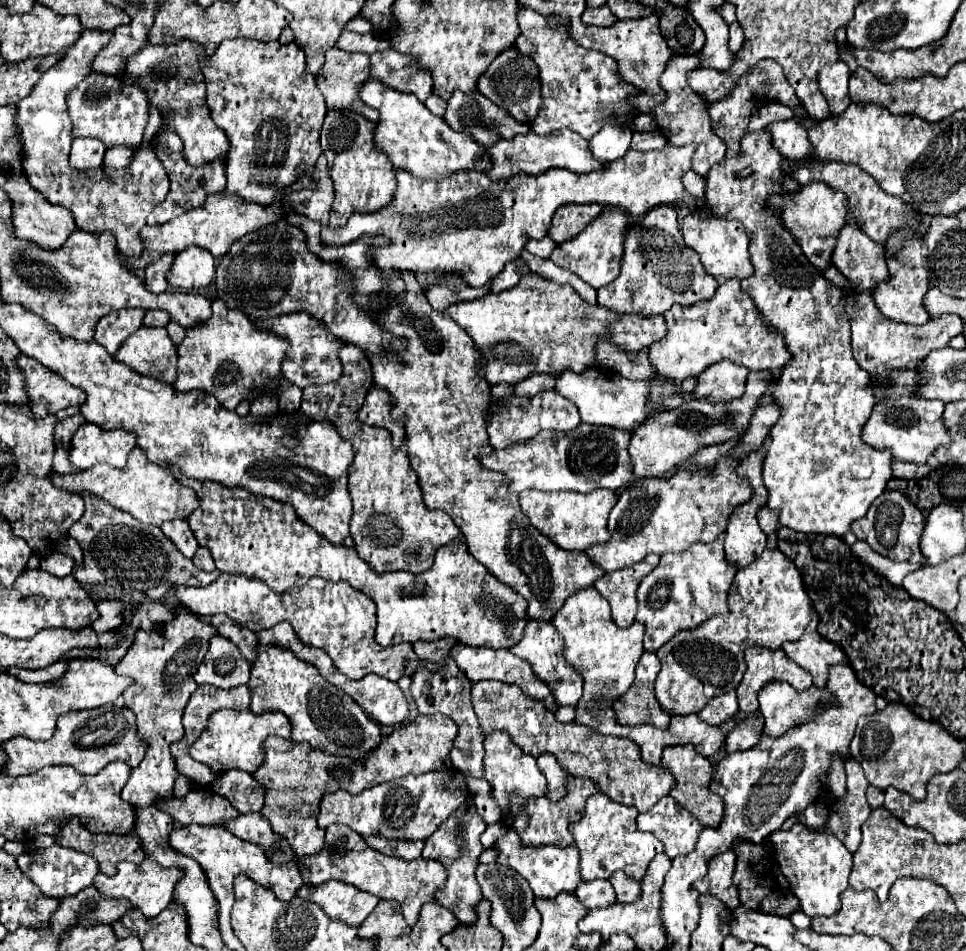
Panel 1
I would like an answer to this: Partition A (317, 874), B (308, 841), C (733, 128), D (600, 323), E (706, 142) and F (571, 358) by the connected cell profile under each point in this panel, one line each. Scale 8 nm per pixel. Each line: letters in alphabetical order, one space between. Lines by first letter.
A
B
C
D F
E

